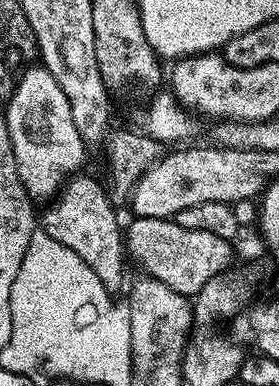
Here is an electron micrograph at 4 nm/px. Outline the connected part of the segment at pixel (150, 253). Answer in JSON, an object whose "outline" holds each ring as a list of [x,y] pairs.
{"outline":[[[136,216],[133,219],[128,229],[126,226],[123,235],[124,248],[128,256],[141,263],[148,276],[157,278],[170,289],[186,297],[197,296],[208,280],[195,267],[189,251],[182,247],[190,229],[181,227],[170,218]]]}

